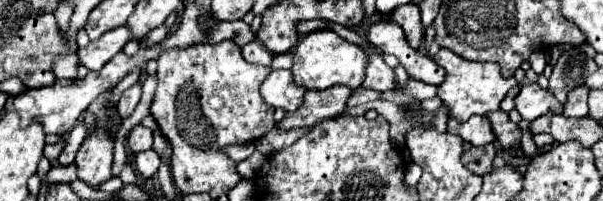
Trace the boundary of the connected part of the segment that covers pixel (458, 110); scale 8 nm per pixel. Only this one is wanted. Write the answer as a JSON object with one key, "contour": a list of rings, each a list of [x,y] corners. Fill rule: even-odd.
{"contour":[[[439,49],[433,55],[433,61],[445,69],[445,81],[437,87],[437,97],[449,109],[449,117],[459,119],[459,123],[467,121],[471,115],[485,115],[487,111],[497,111],[499,103],[507,95],[507,91],[517,85],[513,77],[503,77],[497,63],[475,63],[455,55],[449,49]]]}

